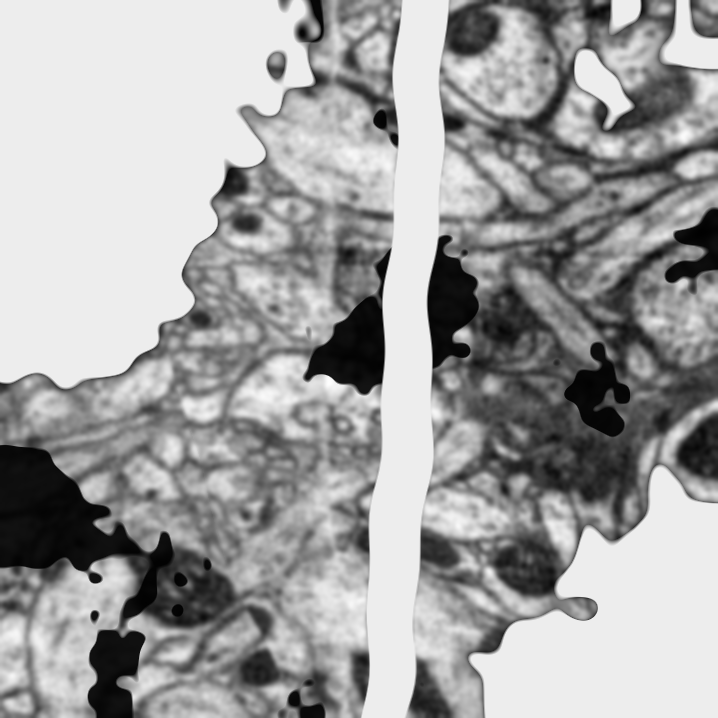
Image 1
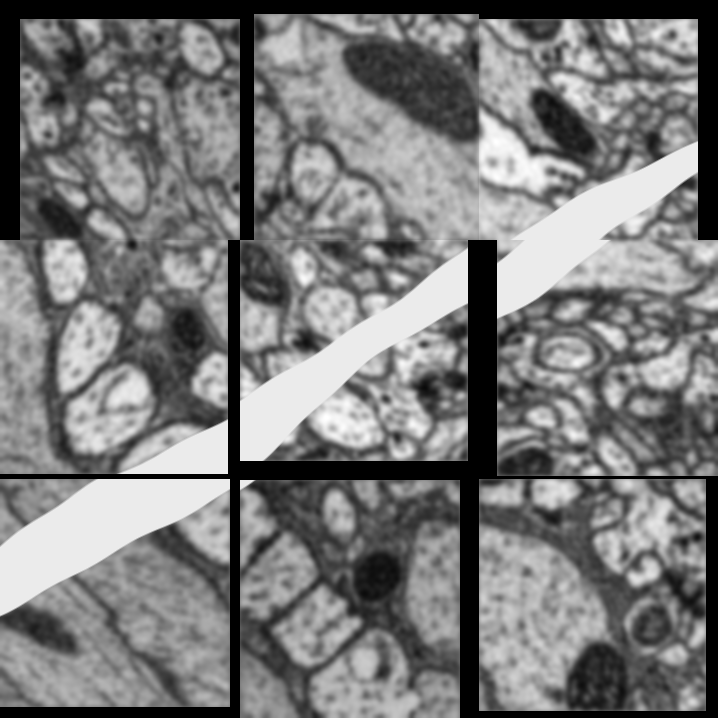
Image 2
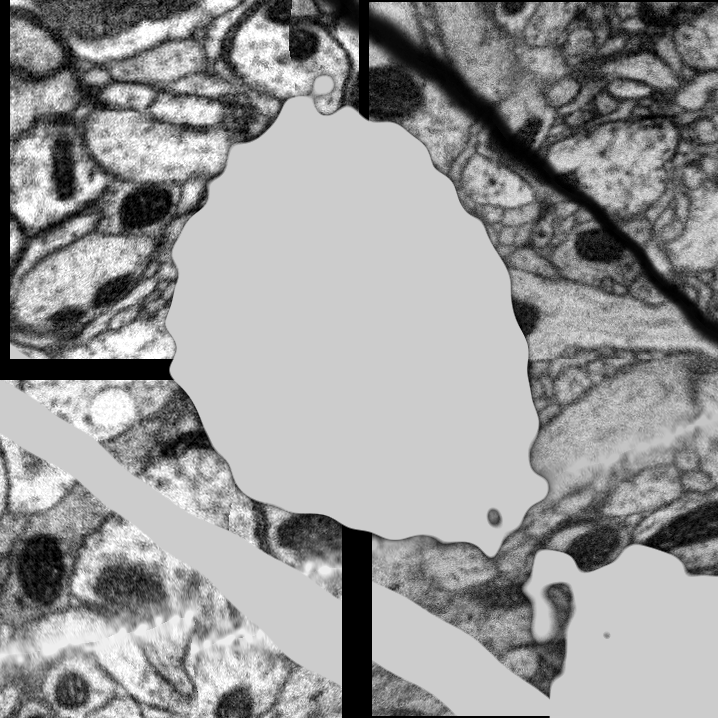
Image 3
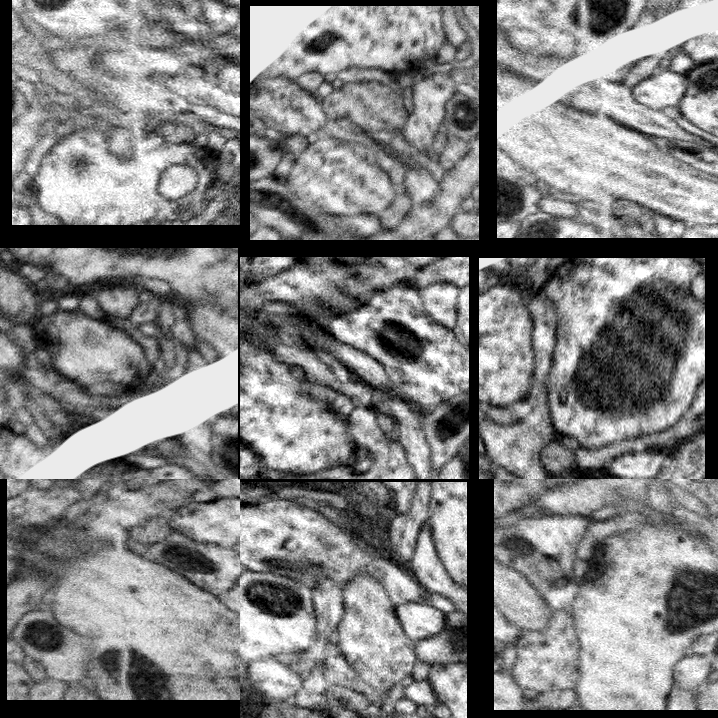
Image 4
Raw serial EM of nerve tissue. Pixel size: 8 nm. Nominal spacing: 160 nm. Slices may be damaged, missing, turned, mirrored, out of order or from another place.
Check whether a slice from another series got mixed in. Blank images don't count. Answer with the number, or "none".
2

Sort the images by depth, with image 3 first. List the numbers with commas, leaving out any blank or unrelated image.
3, 4, 1

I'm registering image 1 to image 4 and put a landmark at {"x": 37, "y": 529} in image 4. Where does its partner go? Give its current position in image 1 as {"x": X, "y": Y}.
{"x": 249, "y": 500}

